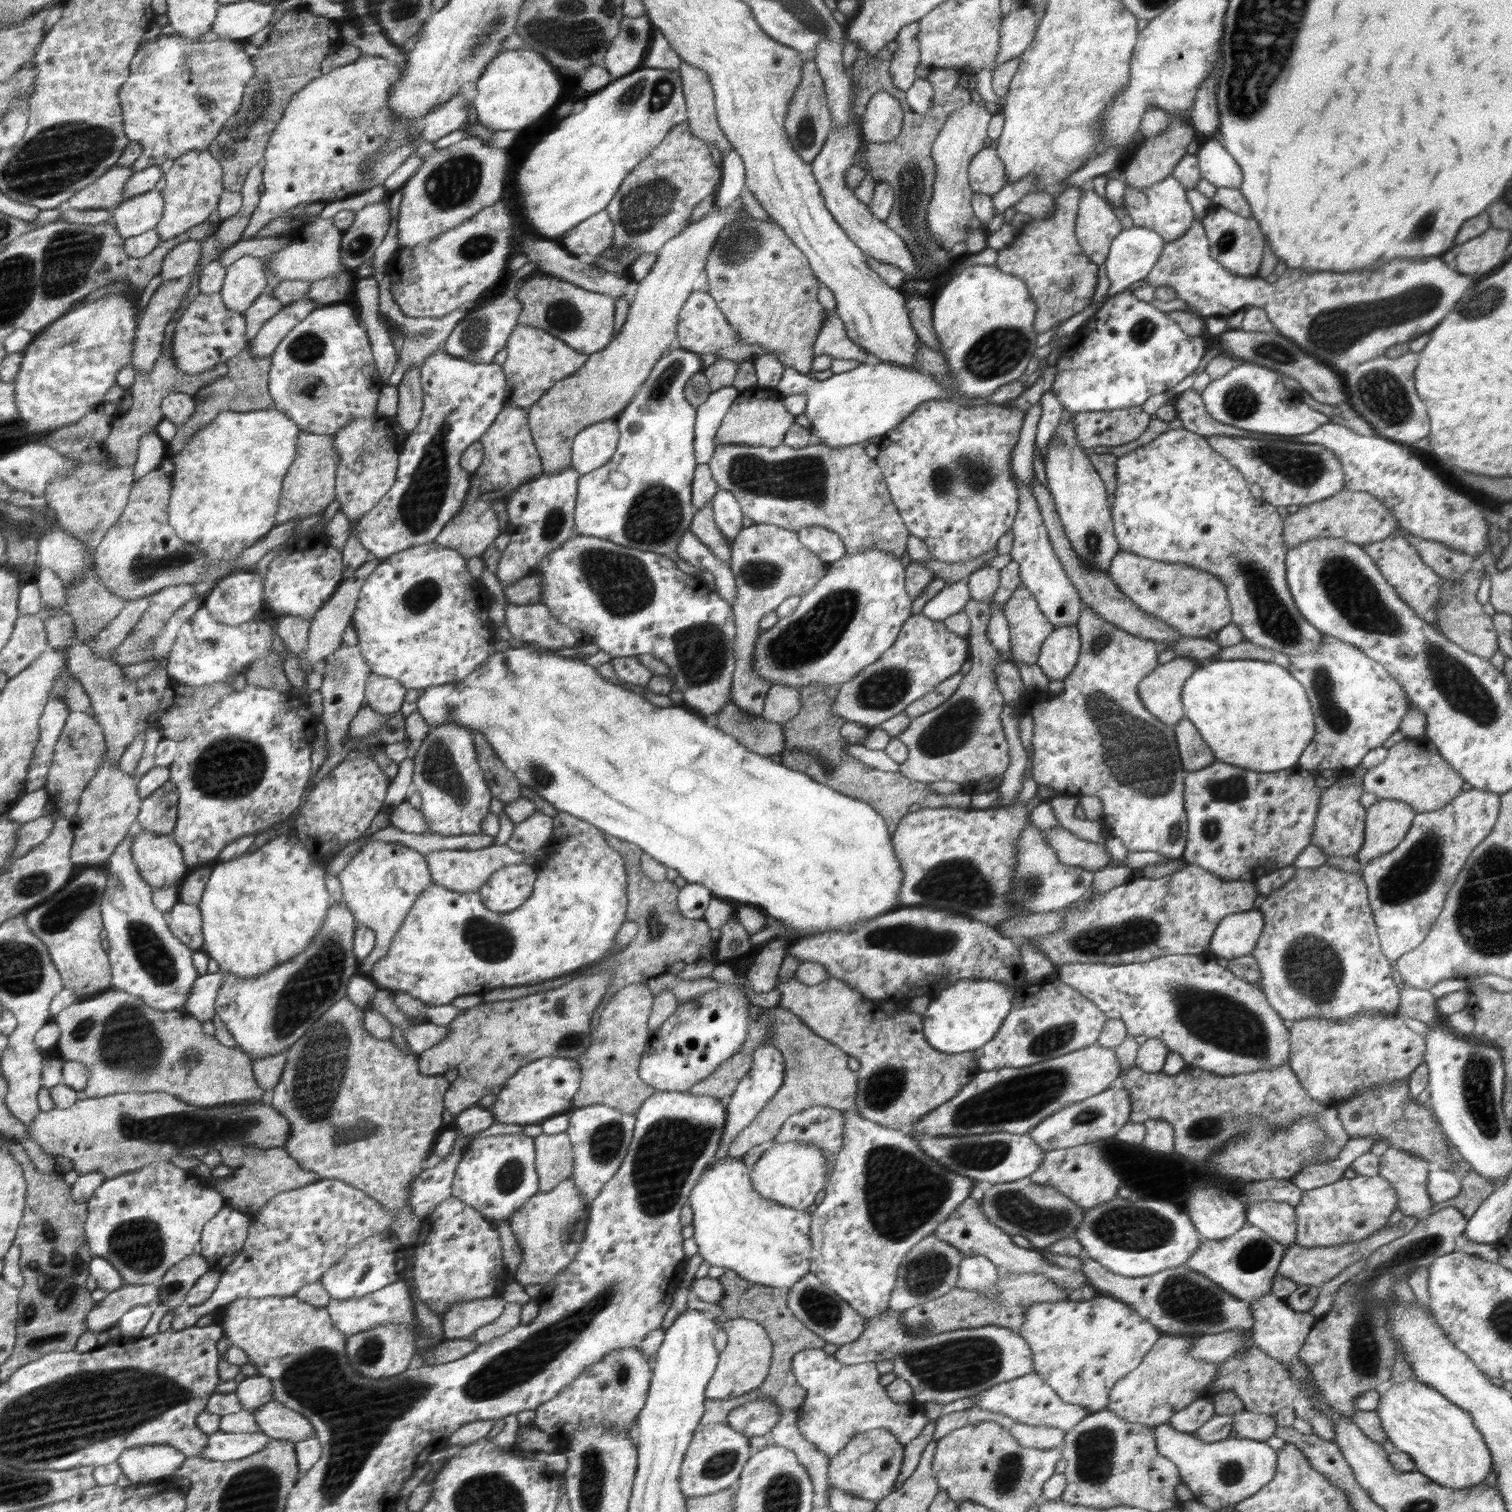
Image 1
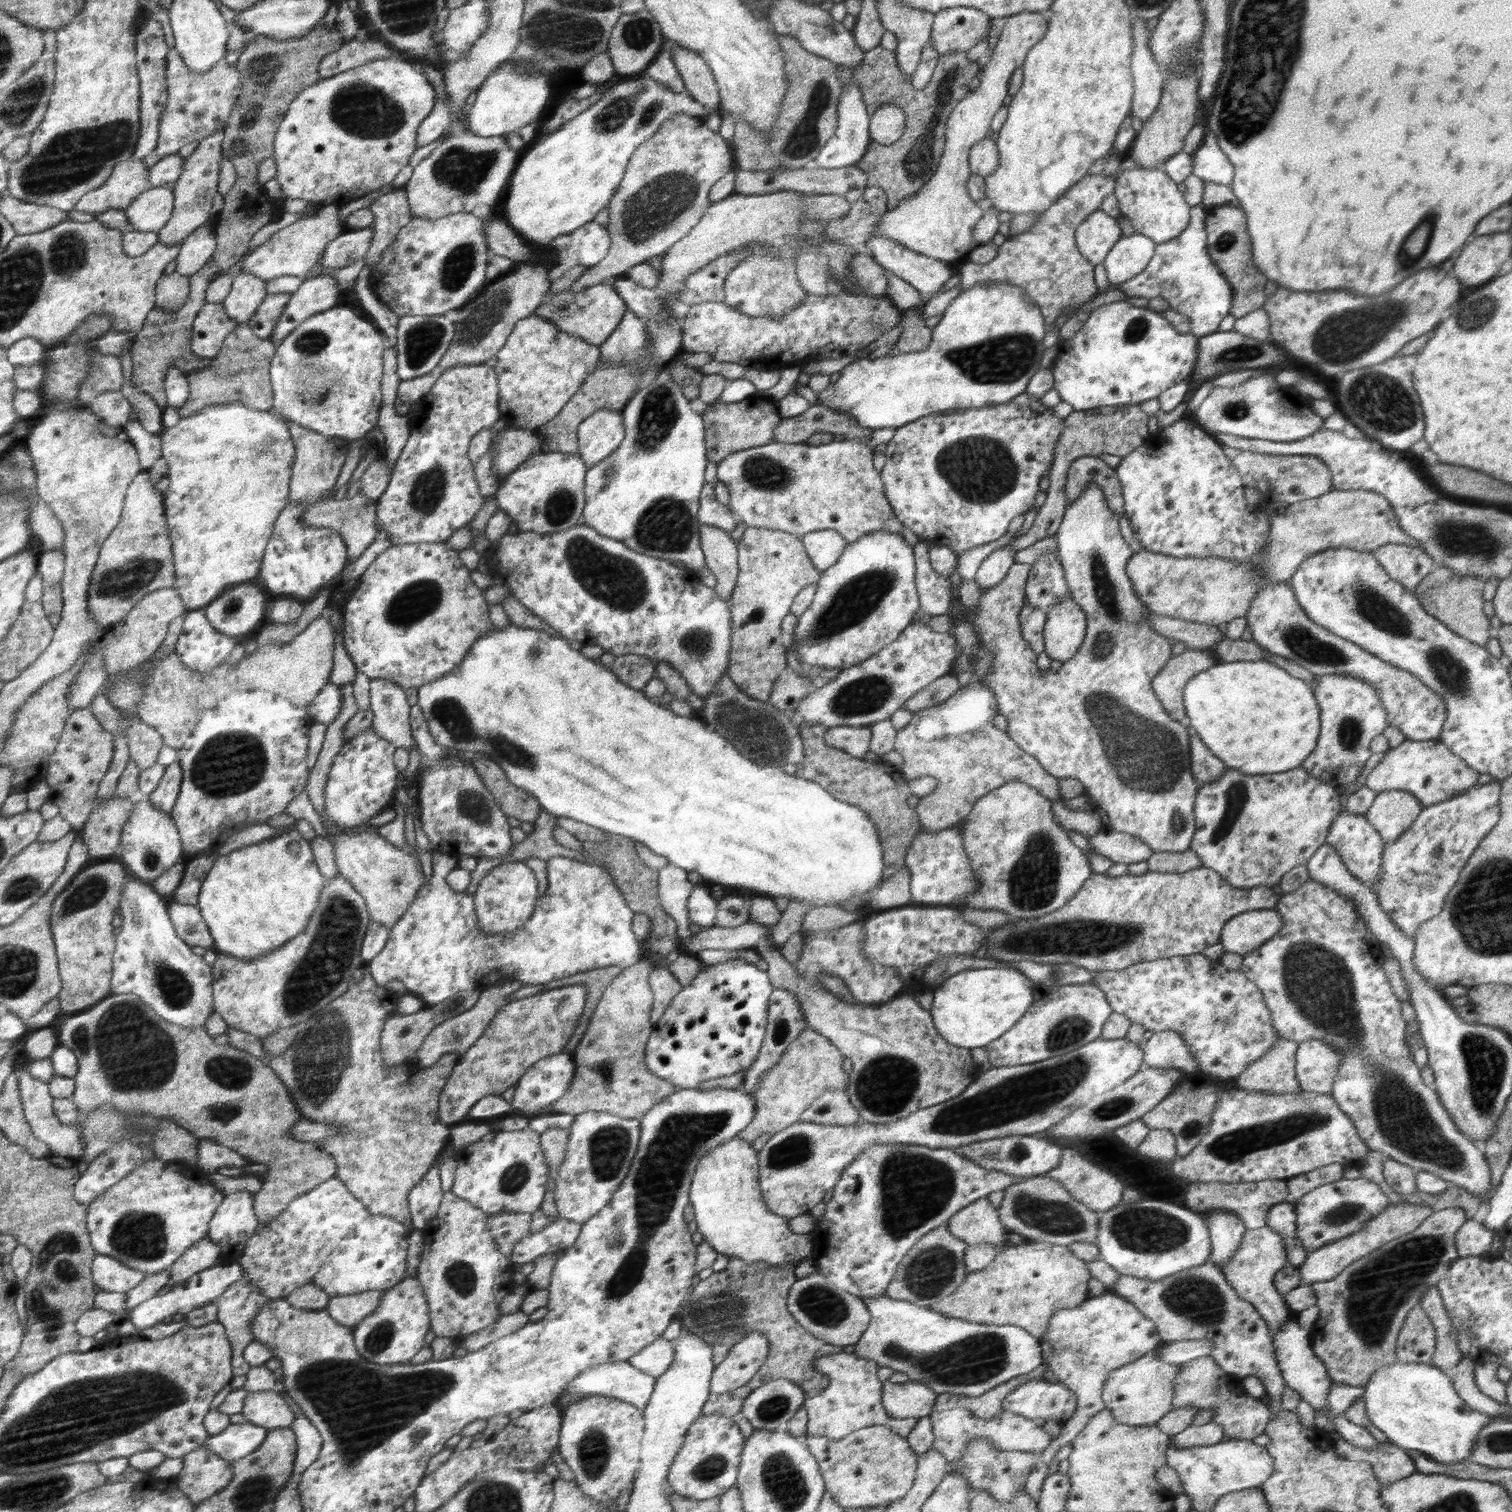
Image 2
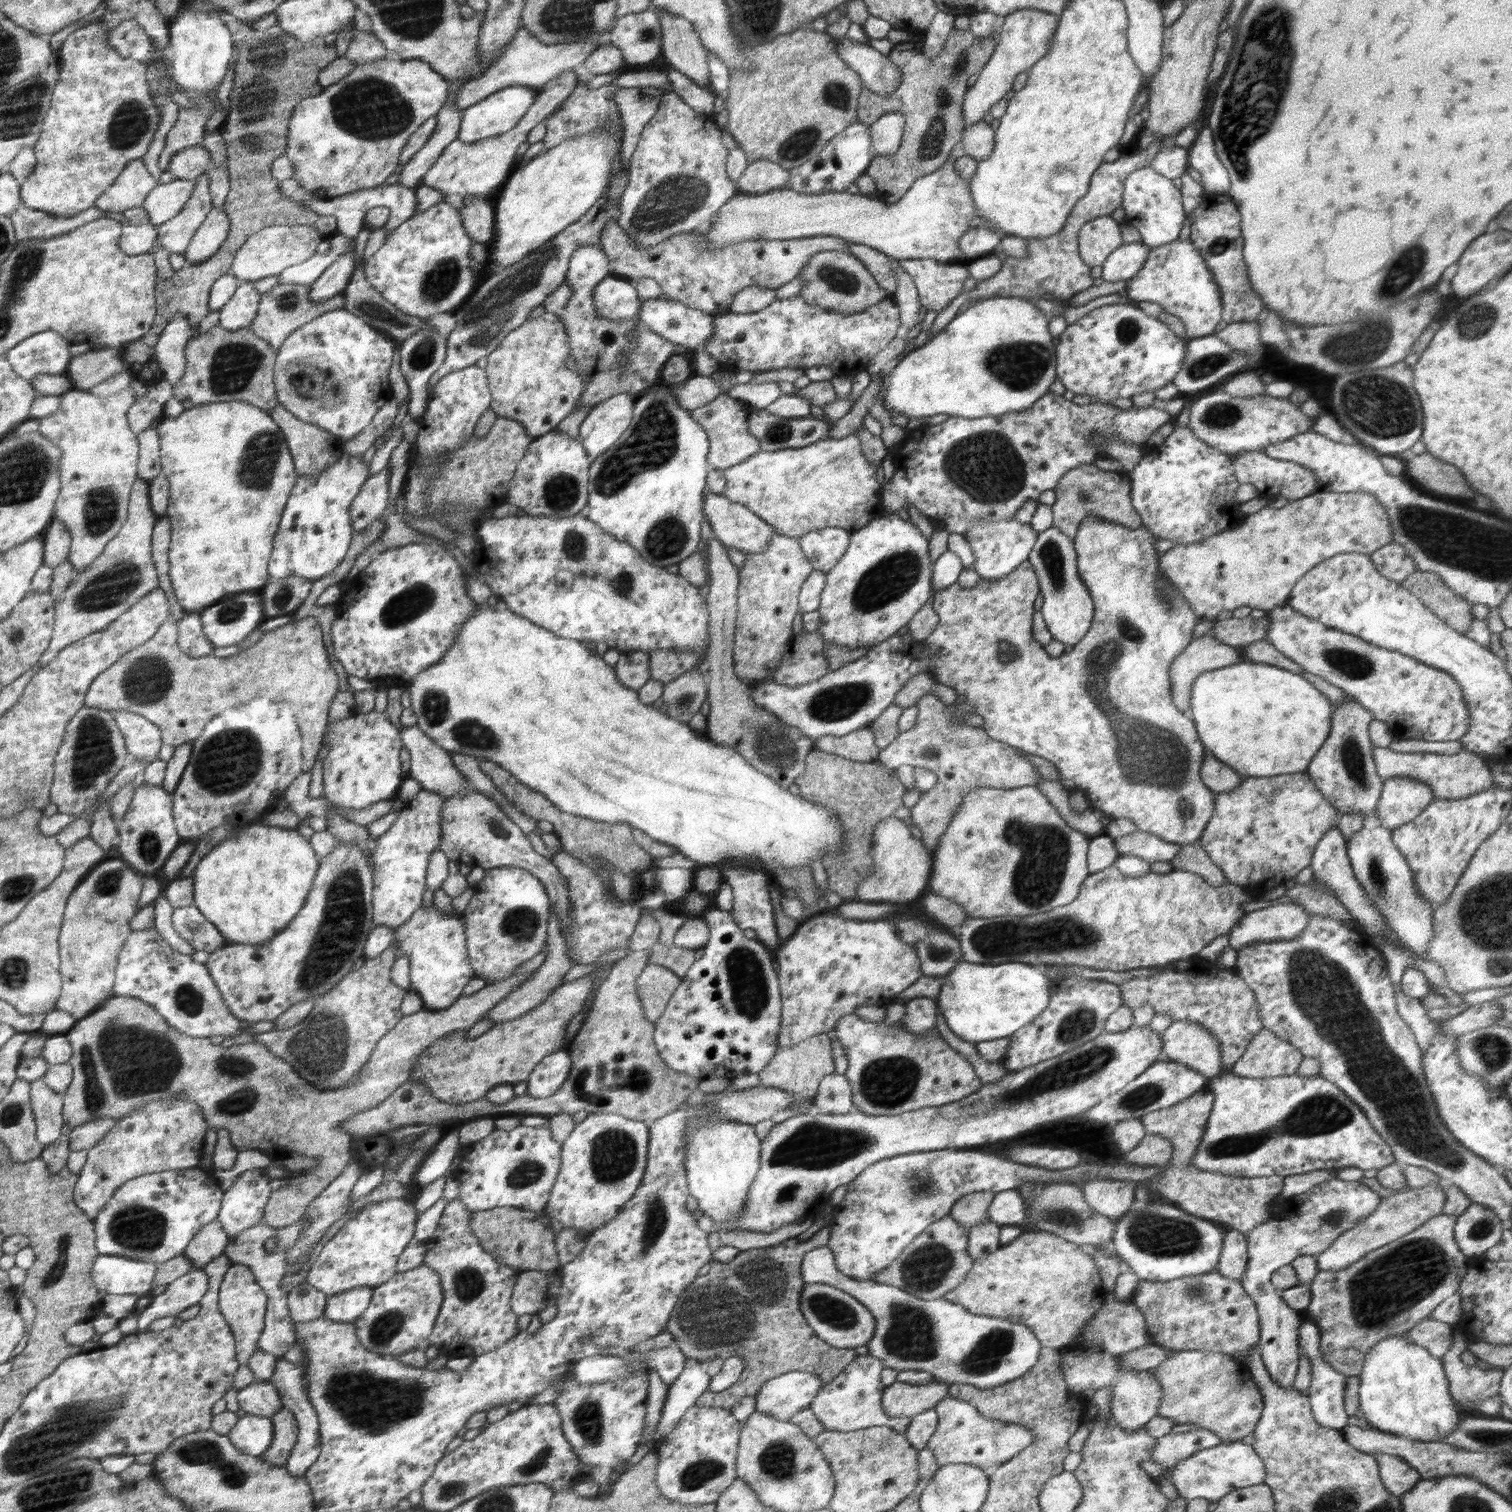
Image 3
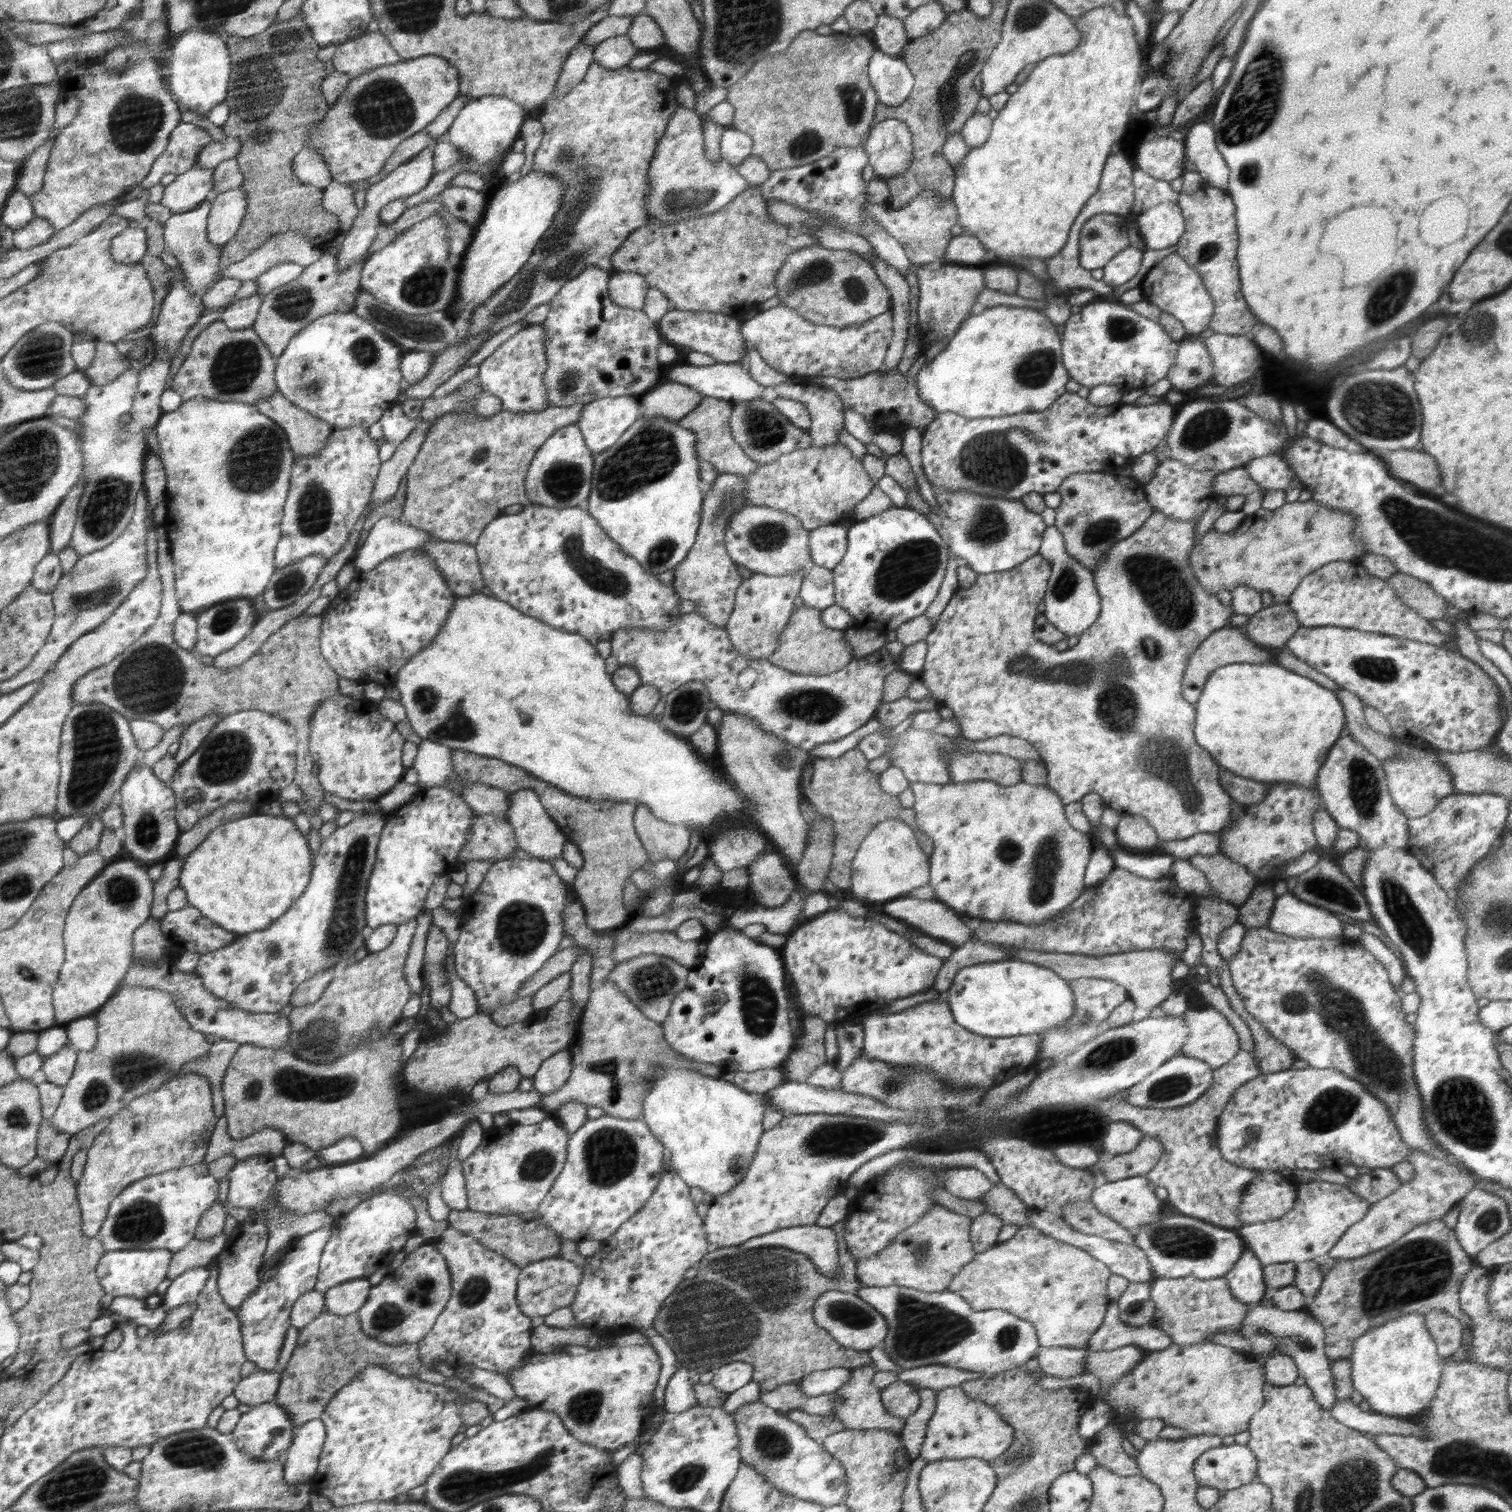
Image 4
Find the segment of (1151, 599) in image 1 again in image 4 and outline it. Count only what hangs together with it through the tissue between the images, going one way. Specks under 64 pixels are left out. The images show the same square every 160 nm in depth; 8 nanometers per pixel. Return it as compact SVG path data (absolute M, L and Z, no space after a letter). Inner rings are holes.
M1309 496L1296 502L1285 503L1275 510L1260 507L1243 521L1240 528L1236 528L1232 532L1216 530L1206 532L1189 552L1192 574L1202 588L1205 588L1206 592L1212 596L1216 596L1222 588L1233 592L1239 584L1245 584L1260 593L1270 592L1273 602L1277 602L1279 605L1288 602L1290 595L1300 584L1302 578L1317 568L1336 561L1361 558L1366 554L1366 547L1355 535L1355 518L1346 511L1337 511L1322 506Z

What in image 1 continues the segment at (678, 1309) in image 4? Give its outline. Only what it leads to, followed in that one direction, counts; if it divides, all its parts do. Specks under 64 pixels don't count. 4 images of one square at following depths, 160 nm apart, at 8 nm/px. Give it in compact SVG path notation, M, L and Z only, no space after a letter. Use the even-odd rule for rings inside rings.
M729 1269L725 1270L724 1275L718 1279L718 1282L720 1282L725 1294L723 1294L723 1299L717 1304L724 1308L724 1314L715 1318L717 1323L723 1325L732 1319L745 1318L762 1325L762 1328L765 1328L765 1331L769 1333L770 1341L773 1342L772 1366L769 1368L769 1376L767 1376L765 1382L762 1382L762 1386L759 1389L754 1388L754 1390L745 1392L745 1394L730 1400L706 1399L705 1414L700 1424L722 1423L730 1411L749 1403L756 1396L759 1398L771 1396L775 1403L782 1406L785 1410L797 1412L801 1404L805 1402L808 1392L797 1383L797 1377L793 1375L792 1362L794 1356L810 1348L823 1349L827 1342L820 1338L817 1333L808 1330L804 1322L798 1320L792 1314L787 1305L789 1289L786 1289L786 1287L775 1288L752 1283L742 1279L734 1270Z

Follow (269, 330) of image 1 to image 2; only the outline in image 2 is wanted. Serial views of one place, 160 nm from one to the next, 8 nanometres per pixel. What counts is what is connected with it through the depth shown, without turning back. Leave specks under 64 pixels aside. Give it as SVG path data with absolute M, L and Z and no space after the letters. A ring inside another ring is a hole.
M318 275L304 280L300 288L292 294L285 314L278 320L278 326L274 328L270 339L276 346L279 345L283 338L306 318L334 307L342 293L336 279L332 277Z

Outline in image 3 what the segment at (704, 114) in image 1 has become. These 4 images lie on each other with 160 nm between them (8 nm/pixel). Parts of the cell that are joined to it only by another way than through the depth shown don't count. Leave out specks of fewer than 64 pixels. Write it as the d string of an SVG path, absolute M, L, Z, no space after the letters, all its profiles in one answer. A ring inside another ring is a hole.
M655 10L663 28L664 49L661 54L676 70L702 88L711 88L711 70L700 33L689 20L677 14Z

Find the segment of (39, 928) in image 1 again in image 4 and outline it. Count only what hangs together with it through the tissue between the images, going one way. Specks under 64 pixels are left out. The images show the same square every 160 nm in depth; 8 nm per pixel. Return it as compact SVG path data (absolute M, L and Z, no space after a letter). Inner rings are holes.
M124 859L109 864L76 896L66 915L65 961L53 990L57 1025L96 1014L120 989L132 963L134 931L152 916L153 886L147 866Z

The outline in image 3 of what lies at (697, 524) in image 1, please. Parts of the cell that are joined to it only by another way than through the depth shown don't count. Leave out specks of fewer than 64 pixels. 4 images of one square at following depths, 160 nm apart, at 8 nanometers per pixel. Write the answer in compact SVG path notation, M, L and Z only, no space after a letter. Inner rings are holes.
M709 537L708 567L710 571L710 590L707 595L710 612L709 650L705 656L708 664L707 700L710 712L707 715L706 735L716 744L728 746L744 757L753 768L773 778L782 790L789 790L796 776L806 768L806 750L814 748L814 741L804 733L787 725L773 712L757 705L749 688L736 675L733 663L736 643L737 595L740 591L740 572L730 561L727 548L716 538Z

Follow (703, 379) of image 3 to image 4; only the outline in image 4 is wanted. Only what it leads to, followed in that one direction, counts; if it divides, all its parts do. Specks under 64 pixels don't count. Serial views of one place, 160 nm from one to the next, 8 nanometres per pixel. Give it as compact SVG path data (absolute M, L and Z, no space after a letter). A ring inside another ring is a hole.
M661 381L640 399L640 417L666 417L678 422L698 406L703 395L684 384Z

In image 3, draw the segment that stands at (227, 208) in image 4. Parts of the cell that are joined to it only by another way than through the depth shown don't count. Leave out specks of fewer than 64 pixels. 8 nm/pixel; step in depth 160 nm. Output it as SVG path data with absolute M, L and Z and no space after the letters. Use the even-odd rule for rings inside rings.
M212 208L208 218L193 236L189 250L183 254L187 265L204 263L218 252L229 234L229 226L229 216L226 216L225 208Z

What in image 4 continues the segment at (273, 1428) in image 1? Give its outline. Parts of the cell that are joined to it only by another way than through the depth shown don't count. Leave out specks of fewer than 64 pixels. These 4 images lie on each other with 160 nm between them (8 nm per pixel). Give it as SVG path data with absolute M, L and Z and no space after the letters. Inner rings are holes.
M259 1370L244 1377L238 1383L234 1396L242 1404L258 1406L275 1400L280 1390L281 1373L274 1370Z

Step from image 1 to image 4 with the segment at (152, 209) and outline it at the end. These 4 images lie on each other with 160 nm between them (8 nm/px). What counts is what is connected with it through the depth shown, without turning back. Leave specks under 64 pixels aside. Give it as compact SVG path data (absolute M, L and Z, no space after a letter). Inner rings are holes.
M192 167L177 175L176 179L164 187L161 205L178 214L196 208L204 202L213 189L213 168Z

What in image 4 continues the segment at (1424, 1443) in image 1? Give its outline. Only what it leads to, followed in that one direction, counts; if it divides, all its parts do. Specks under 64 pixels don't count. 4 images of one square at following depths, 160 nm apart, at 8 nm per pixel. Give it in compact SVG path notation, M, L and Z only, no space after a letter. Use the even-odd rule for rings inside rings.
M1425 1315L1398 1316L1364 1332L1354 1341L1350 1362L1353 1387L1370 1404L1371 1410L1411 1420L1432 1404L1443 1371L1443 1361L1425 1325Z

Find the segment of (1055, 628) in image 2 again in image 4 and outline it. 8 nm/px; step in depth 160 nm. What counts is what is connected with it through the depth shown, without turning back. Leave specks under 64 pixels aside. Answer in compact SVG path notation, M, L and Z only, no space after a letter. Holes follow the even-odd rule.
M1055 526L1047 527L1042 535L1039 551L1042 558L1050 562L1048 578L1041 611L1050 624L1068 636L1081 635L1098 618L1101 598L1094 582L1093 573L1077 558L1065 551L1064 537Z

